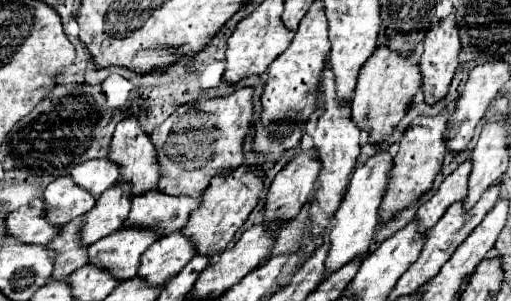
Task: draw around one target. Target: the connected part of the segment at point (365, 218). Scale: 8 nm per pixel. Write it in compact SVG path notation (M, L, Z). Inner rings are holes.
M379 150L377 154L367 158L367 162L363 166L359 166L355 170L355 174L349 182L347 194L345 194L339 210L335 212L337 224L329 236L331 252L329 252L327 264L325 264L327 272L335 272L337 268L341 268L341 264L353 260L355 256L367 254L371 238L375 234L375 226L379 222L379 206L381 206L381 200L383 200L385 190L389 186L391 168L393 168L393 156L389 154L389 150Z

